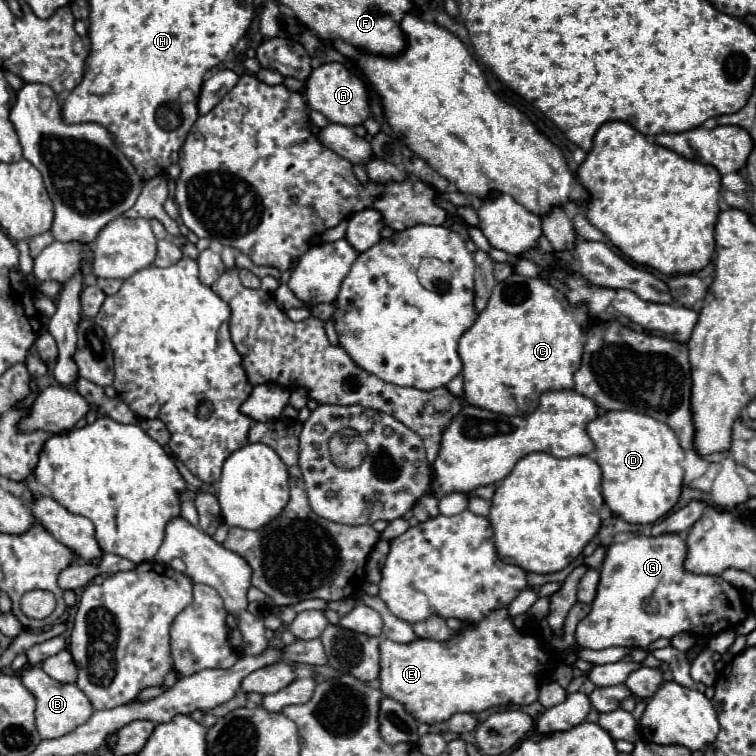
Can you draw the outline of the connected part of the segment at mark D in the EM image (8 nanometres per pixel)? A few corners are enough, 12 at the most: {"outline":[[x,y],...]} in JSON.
{"outline":[[646,414],[588,424],[610,510],[656,524],[678,502],[684,450]]}

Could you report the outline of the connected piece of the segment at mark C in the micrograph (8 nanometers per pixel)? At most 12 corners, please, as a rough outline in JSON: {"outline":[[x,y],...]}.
{"outline":[[512,274],[458,342],[464,400],[532,414],[574,386],[570,302]]}

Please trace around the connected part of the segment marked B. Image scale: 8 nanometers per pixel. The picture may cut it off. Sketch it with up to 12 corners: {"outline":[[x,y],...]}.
{"outline":[[24,668],[36,696],[42,738],[66,736],[88,722],[92,702],[76,684]]}

